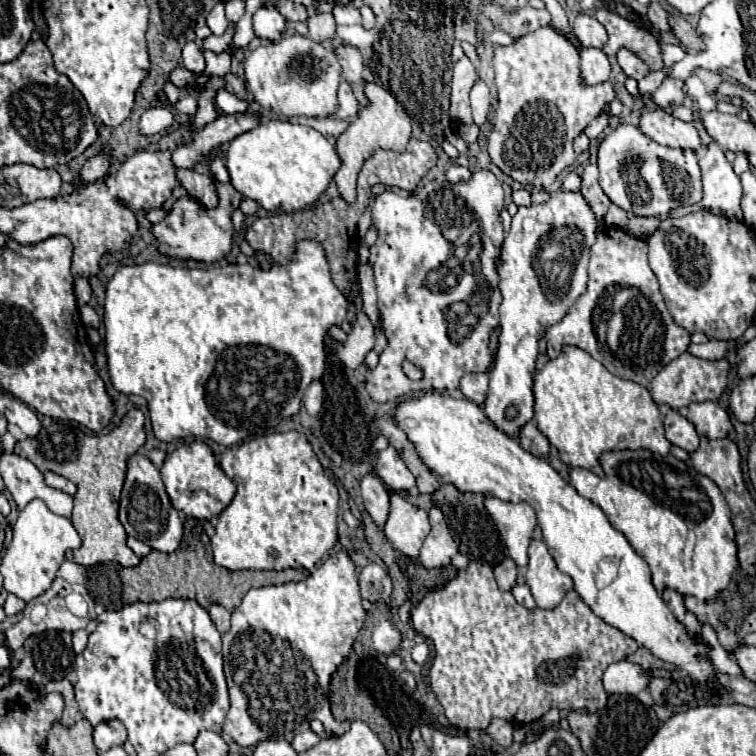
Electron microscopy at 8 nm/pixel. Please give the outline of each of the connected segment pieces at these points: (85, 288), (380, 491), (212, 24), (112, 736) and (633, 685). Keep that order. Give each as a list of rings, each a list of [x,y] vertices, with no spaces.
[[[76,278],[74,280],[74,296],[76,296],[76,304],[80,308],[90,300],[90,284],[88,284],[86,278]]]
[[[370,474],[362,480],[362,500],[364,500],[364,508],[370,512],[372,520],[382,528],[386,524],[386,518],[390,512],[390,496],[378,476]]]
[[[218,4],[210,14],[208,14],[208,28],[214,32],[214,36],[222,36],[226,26],[228,26],[228,20],[224,16],[224,4]]]
[[[106,720],[94,726],[94,744],[98,750],[120,746],[126,742],[126,728],[120,720]]]
[[[628,660],[610,664],[602,678],[608,694],[638,694],[640,690],[648,688],[650,680],[652,680],[652,674],[648,670]]]

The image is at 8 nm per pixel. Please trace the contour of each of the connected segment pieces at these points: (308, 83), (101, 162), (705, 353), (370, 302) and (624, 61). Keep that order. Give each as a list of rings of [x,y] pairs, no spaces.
[[[292,34],[280,44],[258,46],[252,54],[248,54],[244,62],[244,72],[246,88],[248,92],[252,92],[256,104],[276,114],[288,118],[326,118],[330,116],[330,112],[334,112],[334,108],[338,108],[336,90],[340,84],[340,68],[334,60],[334,52],[306,36]]]
[[[98,154],[98,156],[90,158],[90,160],[86,160],[80,176],[82,176],[84,182],[94,182],[94,180],[98,180],[98,178],[104,178],[104,176],[108,174],[108,170],[110,170],[108,160],[106,160],[102,154]]]
[[[708,340],[706,344],[690,344],[688,352],[698,356],[698,358],[706,358],[706,360],[720,360],[726,350],[728,350],[730,342],[722,342],[722,340]]]
[[[360,272],[360,286],[362,286],[362,300],[364,300],[364,312],[370,318],[374,326],[380,326],[380,312],[376,308],[376,284],[372,272]]]
[[[622,48],[622,52],[618,52],[618,64],[624,70],[624,74],[628,78],[634,78],[634,80],[642,80],[650,72],[648,66],[642,60],[638,60],[638,56],[634,56],[626,48]]]

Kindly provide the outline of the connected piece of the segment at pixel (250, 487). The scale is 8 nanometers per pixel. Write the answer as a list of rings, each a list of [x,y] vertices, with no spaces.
[[[300,432],[268,433],[262,438],[226,448],[220,468],[236,482],[236,496],[226,510],[220,512],[216,532],[212,536],[214,562],[228,570],[256,568],[256,570],[284,570],[308,568],[314,570],[322,556],[338,542],[338,490],[324,474],[312,446]]]

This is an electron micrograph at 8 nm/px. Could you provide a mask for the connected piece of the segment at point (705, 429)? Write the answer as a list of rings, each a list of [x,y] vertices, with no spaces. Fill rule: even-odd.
[[[692,402],[686,408],[686,418],[696,426],[698,436],[704,436],[708,440],[726,438],[732,430],[728,412],[714,402]]]

